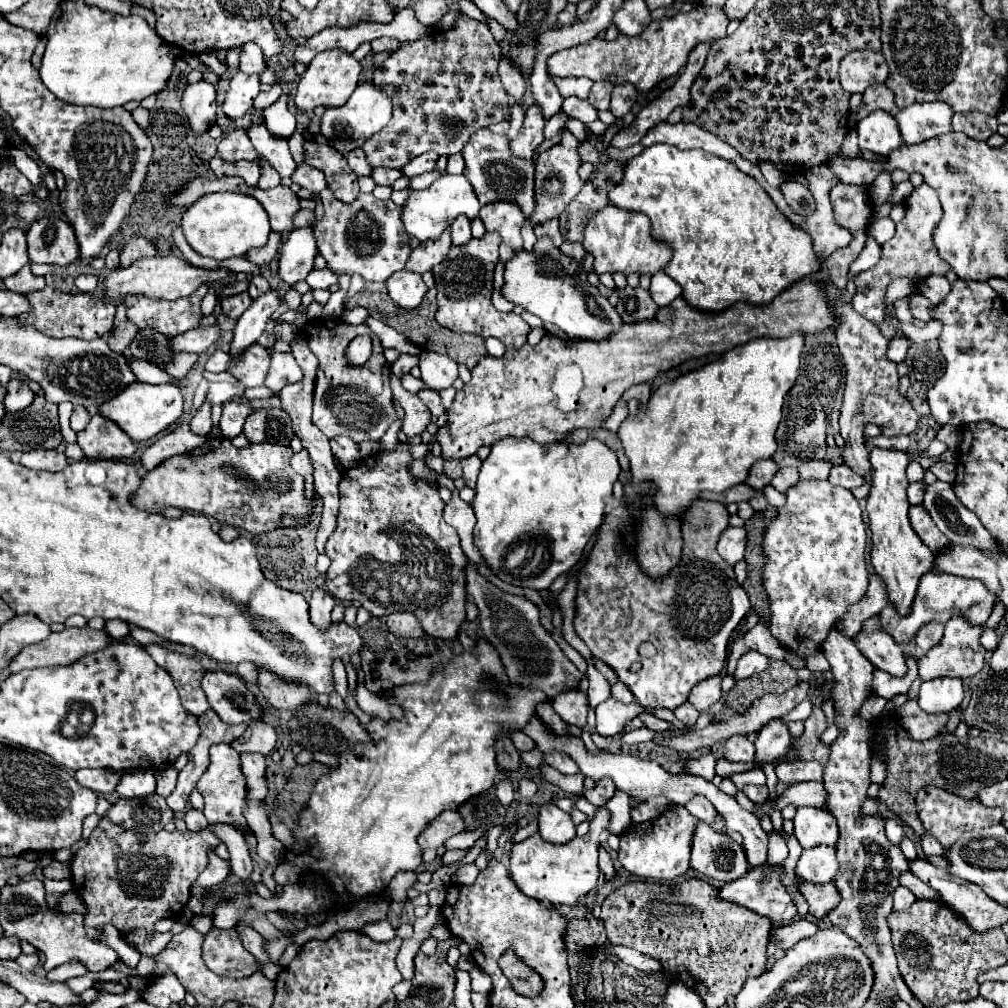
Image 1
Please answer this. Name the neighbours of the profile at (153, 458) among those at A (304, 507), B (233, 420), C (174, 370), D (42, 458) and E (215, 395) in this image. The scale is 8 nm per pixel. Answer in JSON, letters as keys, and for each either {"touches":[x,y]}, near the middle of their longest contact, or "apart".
{"A":{"touches":[177,454]},"B":"apart","C":"apart","D":"apart","E":"apart"}

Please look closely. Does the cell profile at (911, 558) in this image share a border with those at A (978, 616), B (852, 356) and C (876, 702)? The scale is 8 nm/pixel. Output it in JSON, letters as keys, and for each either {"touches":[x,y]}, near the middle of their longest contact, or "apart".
{"A":{"touches":[913,599]},"B":{"touches":[870,469]},"C":"apart"}

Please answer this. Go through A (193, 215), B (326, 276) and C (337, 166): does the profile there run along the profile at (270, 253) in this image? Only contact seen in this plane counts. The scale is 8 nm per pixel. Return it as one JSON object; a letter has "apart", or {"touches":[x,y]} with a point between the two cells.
{"A":{"touches":[259,246]},"B":"apart","C":"apart"}

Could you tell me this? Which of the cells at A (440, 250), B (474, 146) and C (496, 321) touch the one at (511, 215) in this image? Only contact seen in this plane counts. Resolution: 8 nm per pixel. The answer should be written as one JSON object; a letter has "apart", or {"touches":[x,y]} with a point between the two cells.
{"A":"apart","B":{"touches":[510,204]},"C":{"touches":[499,244]}}

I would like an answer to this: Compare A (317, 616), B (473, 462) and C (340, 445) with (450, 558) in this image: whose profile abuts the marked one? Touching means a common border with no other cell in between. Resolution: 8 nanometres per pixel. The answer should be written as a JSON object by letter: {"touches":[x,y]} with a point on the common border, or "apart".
{"A":{"touches":[330,595]},"B":"apart","C":{"touches":[353,466]}}

